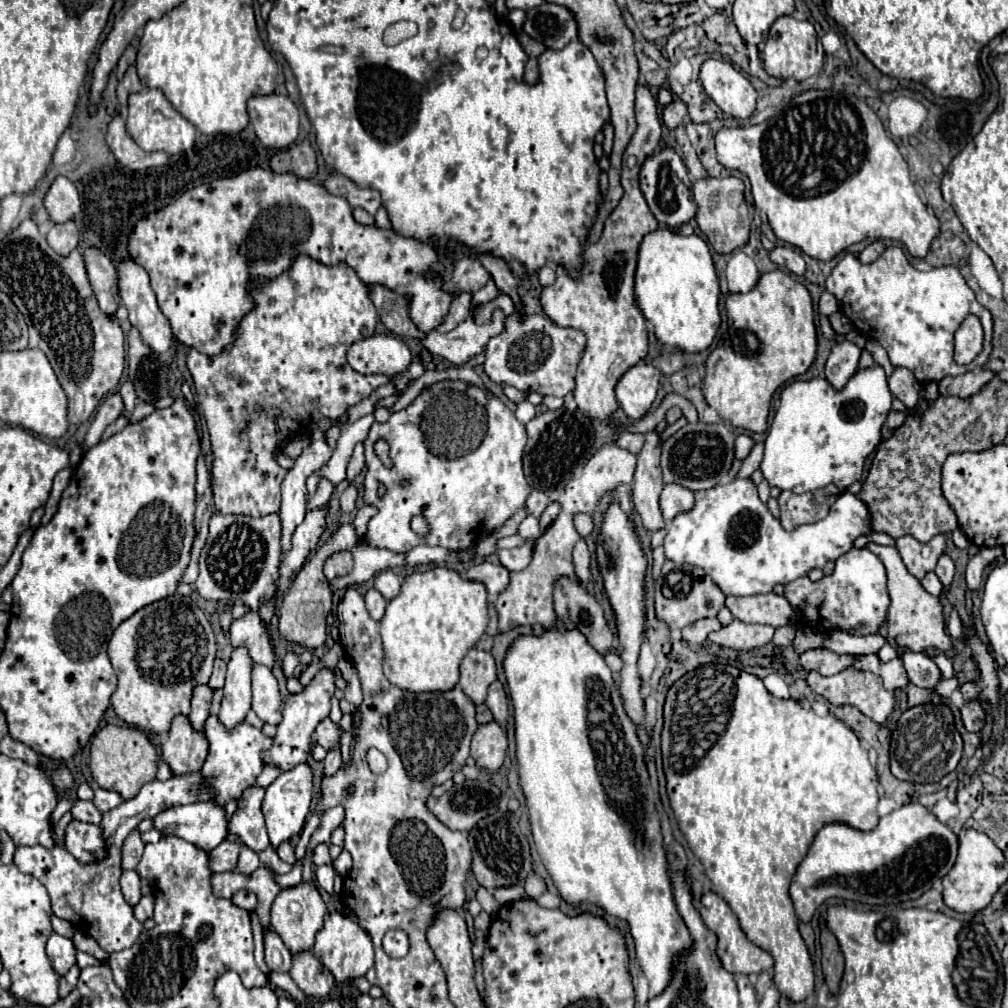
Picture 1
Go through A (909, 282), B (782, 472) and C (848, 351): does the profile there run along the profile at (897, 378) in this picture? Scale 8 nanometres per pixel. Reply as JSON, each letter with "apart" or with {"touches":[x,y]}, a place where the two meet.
{"A":{"touches":[912,373]},"B":{"touches":[889,388]},"C":"apart"}

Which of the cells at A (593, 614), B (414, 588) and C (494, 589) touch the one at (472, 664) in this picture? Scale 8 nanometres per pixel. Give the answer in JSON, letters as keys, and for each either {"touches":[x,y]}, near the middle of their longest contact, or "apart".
{"A":"apart","B":{"touches":[460,663]},"C":"apart"}

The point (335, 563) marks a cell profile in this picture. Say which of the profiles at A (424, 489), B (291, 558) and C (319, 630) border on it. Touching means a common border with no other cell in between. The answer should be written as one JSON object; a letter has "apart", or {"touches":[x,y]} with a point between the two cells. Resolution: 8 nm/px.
{"A":"apart","B":"apart","C":{"touches":[327,558]}}

